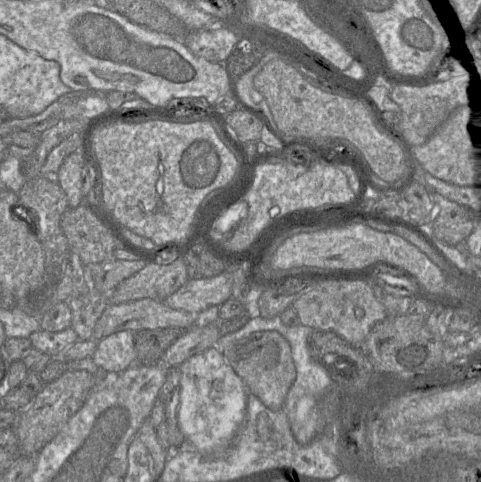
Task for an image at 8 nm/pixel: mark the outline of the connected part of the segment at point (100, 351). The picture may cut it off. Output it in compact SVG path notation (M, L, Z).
M118 331L97 341L92 359L104 372L125 371L136 363L134 332Z

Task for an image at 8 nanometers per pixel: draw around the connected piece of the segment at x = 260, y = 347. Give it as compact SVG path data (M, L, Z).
M275 330L256 331L220 348L221 353L243 380L247 397L252 393L272 410L283 409L287 393L296 378L296 368L287 339Z

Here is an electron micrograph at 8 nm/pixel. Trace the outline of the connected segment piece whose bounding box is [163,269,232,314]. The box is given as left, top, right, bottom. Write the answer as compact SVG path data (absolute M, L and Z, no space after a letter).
M225 269L213 277L189 278L163 301L171 308L199 314L210 306L223 304L231 295L232 275Z

